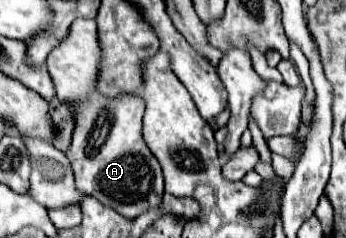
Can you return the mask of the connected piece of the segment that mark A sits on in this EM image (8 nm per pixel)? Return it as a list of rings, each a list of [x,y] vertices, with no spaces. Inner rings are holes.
[[[77,18],[71,24],[69,34],[49,52],[45,64],[51,80],[55,82],[57,98],[61,102],[73,102],[77,110],[77,124],[67,152],[77,190],[85,196],[97,198],[101,204],[111,206],[127,218],[135,218],[145,210],[159,206],[163,176],[159,162],[141,138],[141,118],[145,110],[143,100],[129,94],[109,100],[95,92],[99,58],[95,20]]]

